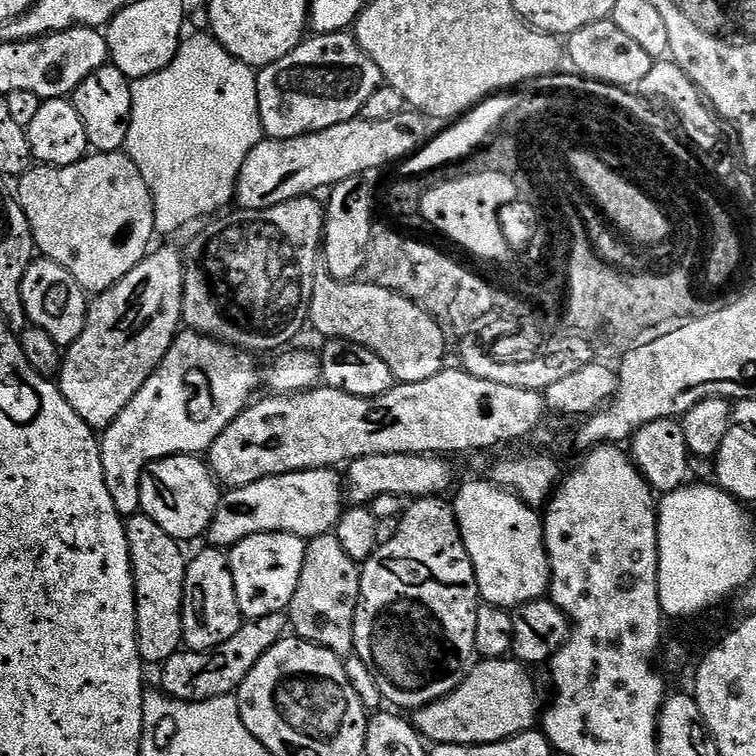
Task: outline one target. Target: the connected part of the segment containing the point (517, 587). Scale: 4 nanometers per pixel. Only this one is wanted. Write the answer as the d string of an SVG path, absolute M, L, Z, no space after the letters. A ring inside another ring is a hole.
M472 480L464 485L461 483L455 489L456 497L450 500L450 507L466 546L466 554L470 554L470 562L474 566L481 601L493 604L496 608L515 610L522 604L529 604L531 600L541 599L549 591L552 582L552 571L544 549L542 516L533 505L520 499L515 492L484 480Z

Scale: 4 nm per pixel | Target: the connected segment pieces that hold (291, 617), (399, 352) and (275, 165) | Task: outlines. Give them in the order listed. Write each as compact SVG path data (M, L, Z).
M336 535L315 536L307 541L298 590L294 590L294 598L286 609L291 631L299 639L322 646L336 656L351 657L354 652L354 614L360 597L360 570L361 565L342 550Z
M327 274L317 275L312 287L312 301L308 304L308 320L311 327L313 324L321 332L321 337L358 342L374 350L374 354L378 354L378 358L390 366L393 377L401 384L426 382L426 378L434 378L434 374L445 369L446 337L438 322L434 322L434 318L430 318L430 314L426 314L426 310L419 308L414 301L377 284L358 284L336 280Z
M406 110L400 116L386 118L386 122L366 122L357 118L289 140L261 139L260 144L254 146L254 150L250 150L246 162L242 162L242 168L236 178L235 203L240 203L239 207L246 212L266 210L299 196L319 193L319 188L331 189L338 182L354 178L363 172L376 172L395 160L403 161L417 151L421 143L419 119L421 120L421 117L415 111Z

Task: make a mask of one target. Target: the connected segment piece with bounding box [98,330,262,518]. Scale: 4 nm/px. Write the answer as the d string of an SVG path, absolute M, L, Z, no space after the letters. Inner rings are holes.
M184 330L177 335L162 362L146 378L142 390L134 394L132 401L114 418L109 428L103 429L98 440L98 454L102 458L102 470L106 490L114 498L114 506L121 517L137 515L140 512L140 476L144 469L156 460L167 456L187 456L204 454L212 443L242 414L257 395L256 387L262 384L262 368L256 365L257 357L233 344L224 344L213 336L203 336L201 332Z

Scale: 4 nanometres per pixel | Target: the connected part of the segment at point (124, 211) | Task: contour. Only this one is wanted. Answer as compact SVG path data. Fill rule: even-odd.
M123 151L98 152L85 155L84 159L70 166L54 168L33 166L19 177L14 195L20 201L30 222L32 243L43 259L58 262L69 272L88 294L99 294L113 288L150 251L152 236L157 235L154 222L154 202L146 186L146 178L138 174L138 166Z

